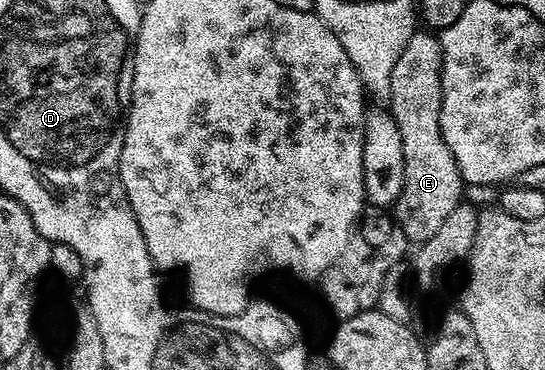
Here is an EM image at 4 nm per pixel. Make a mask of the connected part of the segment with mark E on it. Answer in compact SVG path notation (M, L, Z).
M418 30L411 36L406 47L398 58L390 78L391 97L386 102L398 126L398 134L402 134L402 158L404 159L404 185L402 194L394 205L394 219L404 235L412 242L423 242L434 238L438 226L446 222L450 210L454 210L462 202L460 196L466 191L464 179L460 177L458 162L454 162L454 154L450 154L450 146L442 138L440 129L441 98L441 46L439 37L426 30Z

